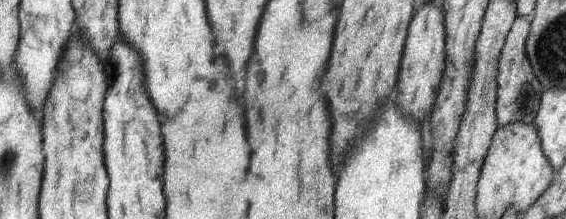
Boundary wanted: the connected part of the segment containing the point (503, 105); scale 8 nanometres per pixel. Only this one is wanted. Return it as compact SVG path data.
M515 18L497 60L496 125L498 127L510 123L530 125L538 110L539 98L543 90L534 78L525 55L525 40L529 31L529 22L529 18Z

